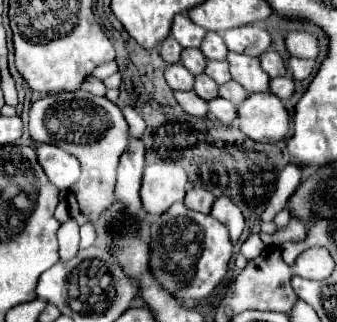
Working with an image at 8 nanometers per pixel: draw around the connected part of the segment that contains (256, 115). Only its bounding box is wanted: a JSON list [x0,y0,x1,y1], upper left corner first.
[237,92,289,142]

